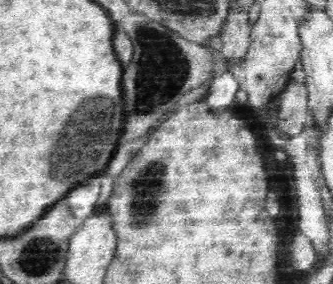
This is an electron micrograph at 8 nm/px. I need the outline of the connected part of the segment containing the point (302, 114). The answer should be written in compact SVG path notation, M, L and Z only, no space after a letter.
M293 82L282 90L279 120L276 120L276 126L279 126L279 130L289 136L297 136L303 132L307 126L307 120L310 119L309 93L306 86L293 84Z

